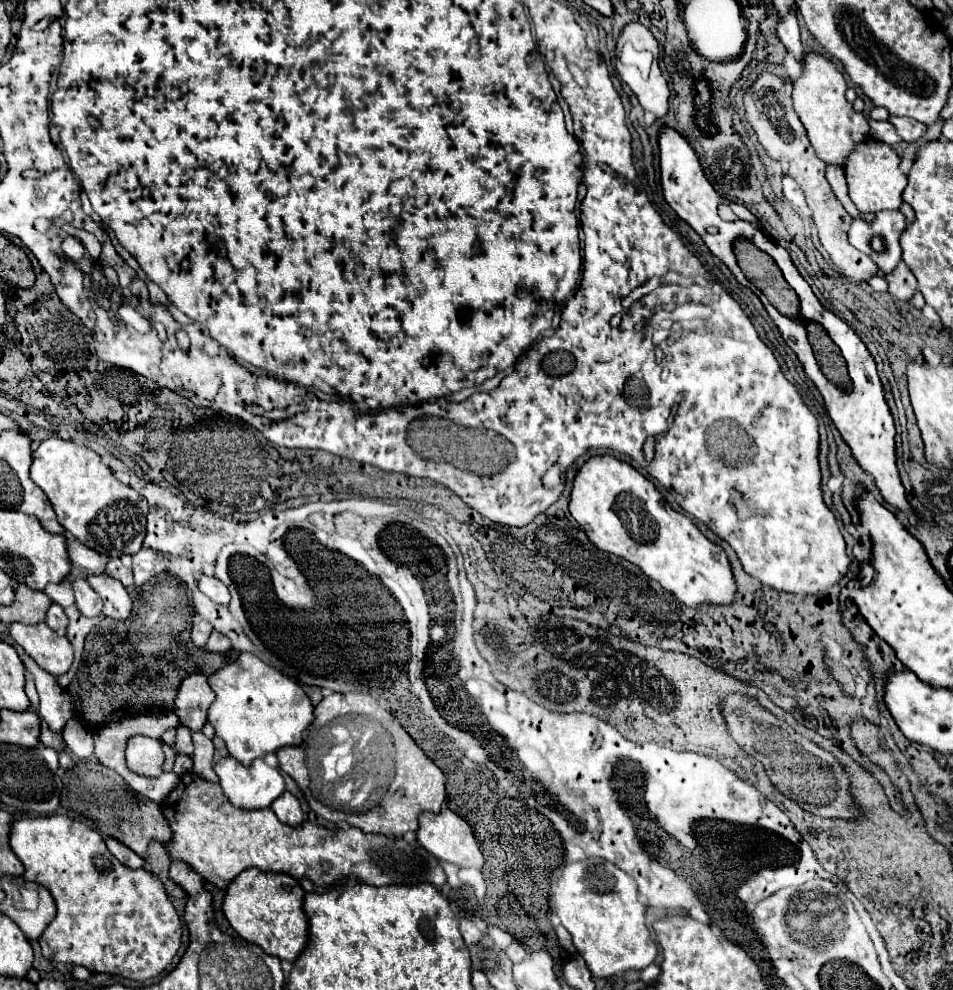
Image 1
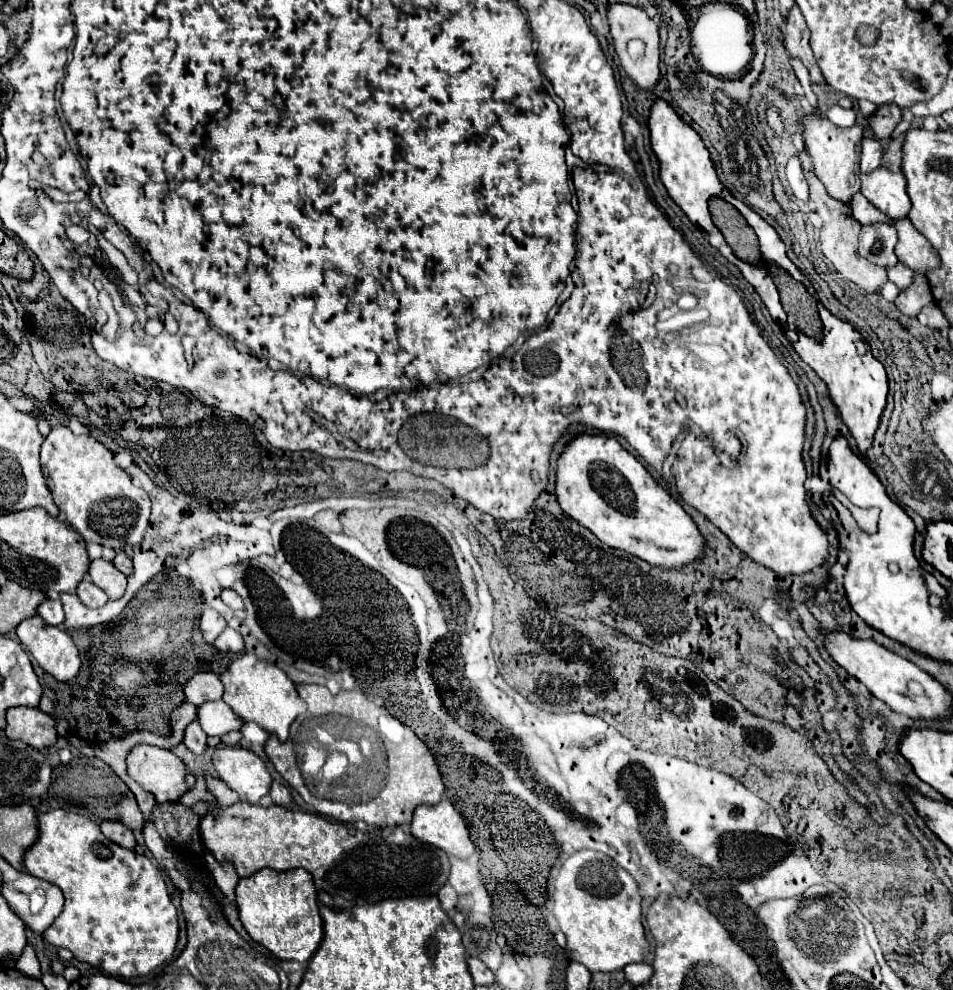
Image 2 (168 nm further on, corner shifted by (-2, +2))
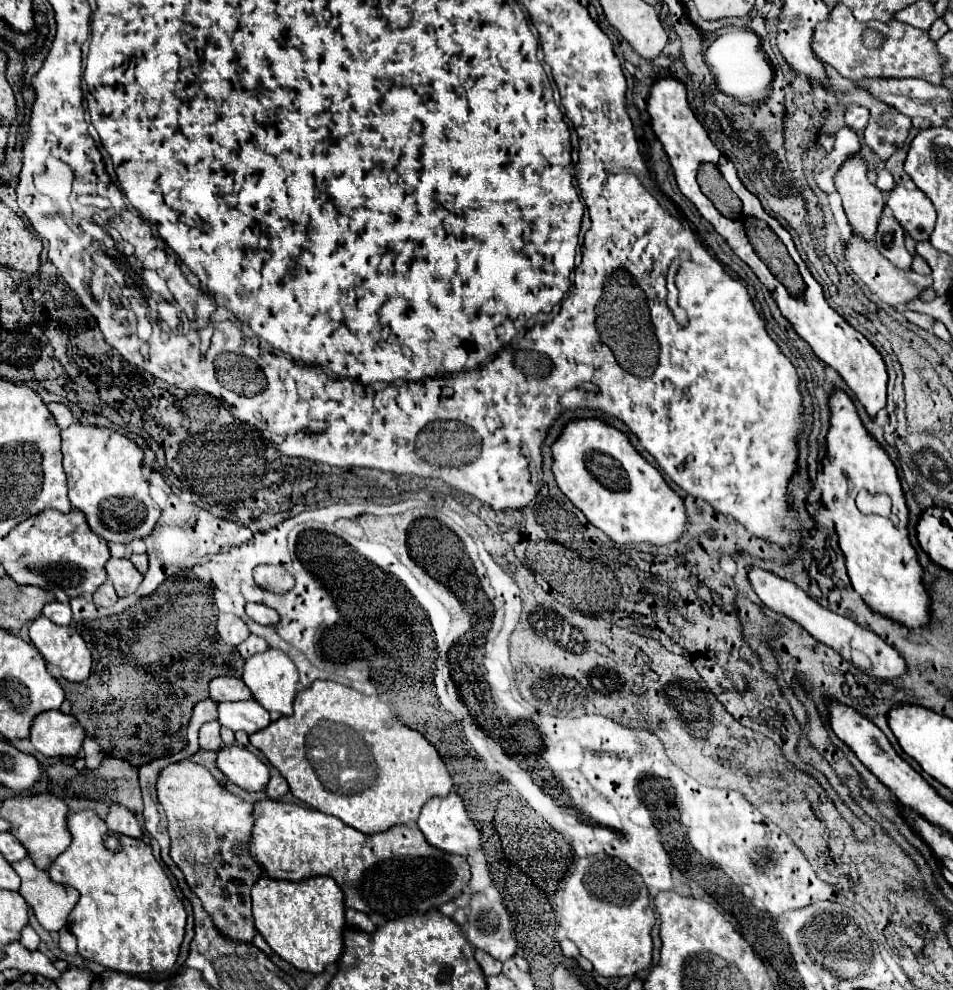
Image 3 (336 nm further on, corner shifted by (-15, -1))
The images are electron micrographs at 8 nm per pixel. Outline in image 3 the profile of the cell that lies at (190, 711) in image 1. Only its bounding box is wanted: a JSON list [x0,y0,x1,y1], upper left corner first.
[210,677,250,701]

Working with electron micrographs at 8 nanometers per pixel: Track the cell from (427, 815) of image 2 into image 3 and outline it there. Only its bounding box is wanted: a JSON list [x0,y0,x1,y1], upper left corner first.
[418,791,482,855]

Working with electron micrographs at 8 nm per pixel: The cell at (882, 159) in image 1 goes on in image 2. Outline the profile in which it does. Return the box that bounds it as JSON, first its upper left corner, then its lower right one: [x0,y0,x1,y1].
[861,168,911,220]

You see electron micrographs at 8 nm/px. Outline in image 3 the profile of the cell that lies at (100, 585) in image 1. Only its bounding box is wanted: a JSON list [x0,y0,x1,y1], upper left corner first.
[106,559,142,597]

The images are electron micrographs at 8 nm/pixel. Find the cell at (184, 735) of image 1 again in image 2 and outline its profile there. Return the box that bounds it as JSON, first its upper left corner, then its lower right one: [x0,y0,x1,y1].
[185,720,207,754]

